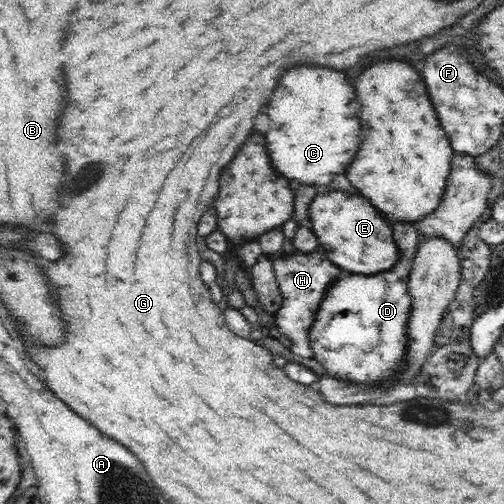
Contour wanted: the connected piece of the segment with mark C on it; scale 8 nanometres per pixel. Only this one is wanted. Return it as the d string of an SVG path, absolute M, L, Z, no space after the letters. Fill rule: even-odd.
M298 66L286 72L274 90L270 102L266 104L266 114L270 116L270 130L266 132L268 154L276 170L286 178L300 180L302 184L330 184L336 174L346 172L352 158L360 148L360 102L354 88L348 84L346 74L330 70L326 66Z

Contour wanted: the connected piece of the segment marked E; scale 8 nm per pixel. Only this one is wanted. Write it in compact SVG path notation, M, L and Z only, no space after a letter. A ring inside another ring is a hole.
M346 192L318 194L310 204L310 220L328 258L342 270L374 274L386 272L398 264L400 254L392 238L392 226L364 196L352 196Z

